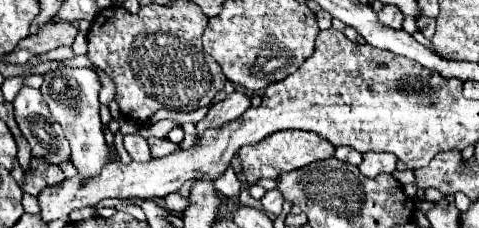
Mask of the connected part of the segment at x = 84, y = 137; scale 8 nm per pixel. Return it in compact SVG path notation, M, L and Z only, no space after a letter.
M57 69L45 73L41 93L49 105L51 115L61 123L65 137L71 143L71 163L81 177L97 177L101 169L111 163L109 145L105 143L103 123L99 119L99 91L101 83L93 69Z

